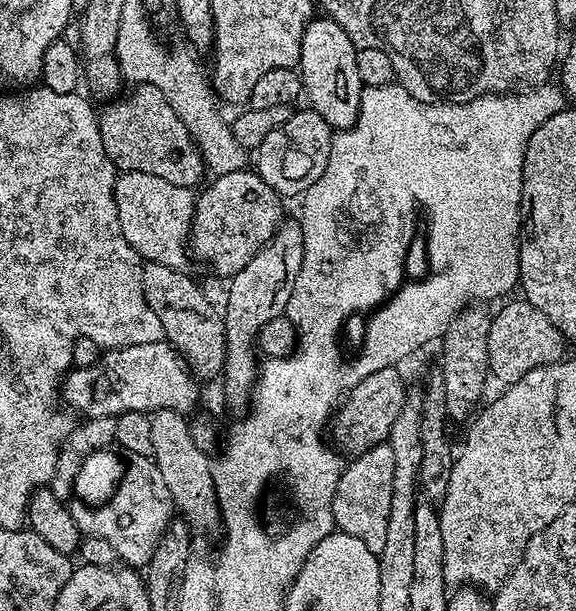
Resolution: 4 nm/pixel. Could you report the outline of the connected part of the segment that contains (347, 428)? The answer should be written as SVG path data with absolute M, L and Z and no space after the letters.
M392 366L376 369L376 373L368 373L368 377L364 377L360 385L353 387L345 402L335 410L332 416L332 431L334 427L335 439L333 442L347 456L362 455L368 449L389 440L392 425L396 425L396 417L400 417L400 409L404 409L404 405L408 402L406 383L398 370L397 366Z

